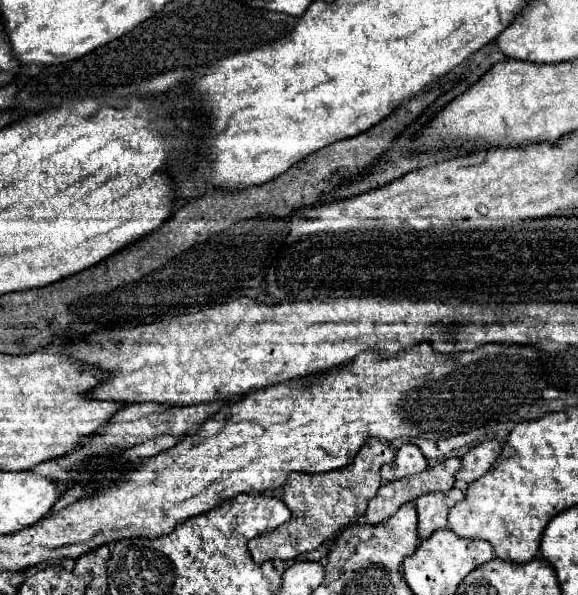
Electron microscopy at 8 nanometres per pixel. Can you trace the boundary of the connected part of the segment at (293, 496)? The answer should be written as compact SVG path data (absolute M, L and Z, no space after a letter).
M371 437L355 455L355 461L343 469L315 475L291 473L283 485L283 501L291 509L291 519L281 527L249 541L247 547L253 561L263 563L267 559L295 559L299 553L317 549L337 531L357 523L365 515L369 499L373 499L381 487L379 469L385 463L393 463L393 459L395 451Z

